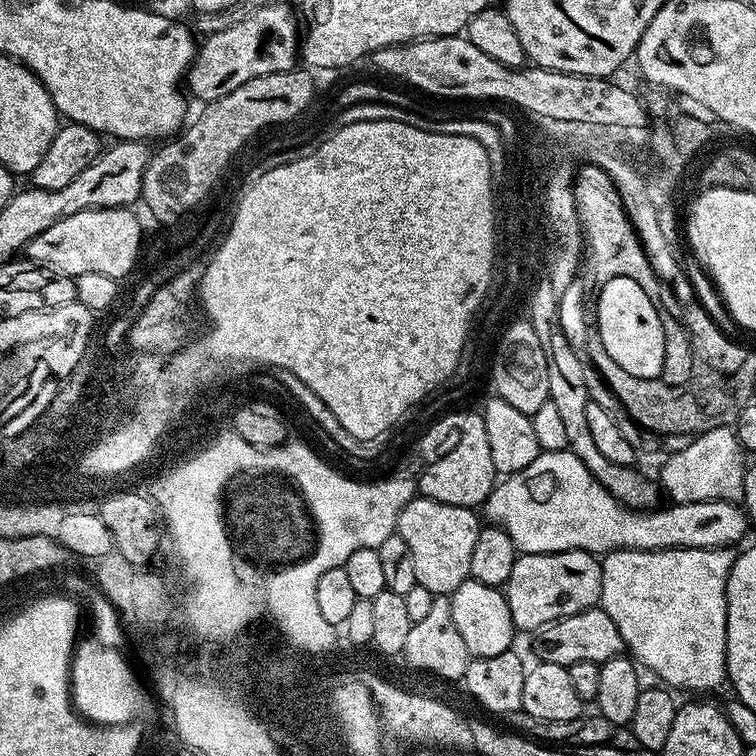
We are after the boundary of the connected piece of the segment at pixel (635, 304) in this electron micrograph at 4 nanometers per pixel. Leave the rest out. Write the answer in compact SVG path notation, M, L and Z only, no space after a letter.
M610 278L605 284L599 285L596 297L596 329L602 338L602 346L606 346L606 354L626 370L626 374L634 374L634 378L655 380L665 371L664 366L664 331L658 310L650 298L646 298L646 290L634 282L634 278Z

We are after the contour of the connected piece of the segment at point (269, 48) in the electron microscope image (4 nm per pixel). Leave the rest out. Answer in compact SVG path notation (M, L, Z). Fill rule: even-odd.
M264 4L233 24L232 21L225 23L222 30L207 33L203 40L186 77L187 91L192 91L200 102L226 98L230 90L238 90L238 86L250 82L250 78L290 72L298 64L296 16L288 4Z

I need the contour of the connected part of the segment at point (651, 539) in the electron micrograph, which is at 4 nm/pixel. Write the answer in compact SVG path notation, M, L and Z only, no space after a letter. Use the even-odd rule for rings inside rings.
M569 450L562 452L546 452L541 451L538 458L534 458L534 462L530 462L530 466L526 466L526 470L516 472L512 476L503 477L492 489L488 499L482 505L482 512L485 517L489 516L491 523L497 528L501 528L506 534L510 534L510 538L514 542L517 553L520 554L546 554L547 552L569 552L570 550L583 550L593 554L607 554L609 552L619 552L621 548L630 548L633 552L654 552L665 548L726 548L736 546L736 543L750 531L750 525L747 516L744 514L743 507L739 503L731 504L730 502L722 502L717 498L714 502L690 502L689 504L669 503L668 508L656 506L651 510L633 510L623 506L600 484L598 478L594 476L579 460L575 453Z

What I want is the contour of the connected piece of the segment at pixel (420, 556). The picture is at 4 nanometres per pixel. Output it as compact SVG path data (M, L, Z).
M421 495L413 498L404 507L402 514L398 514L396 532L406 538L410 558L414 558L416 582L426 586L433 597L448 596L455 588L462 586L464 580L469 579L470 558L482 527L481 517L476 517L476 514L471 508L434 502Z

